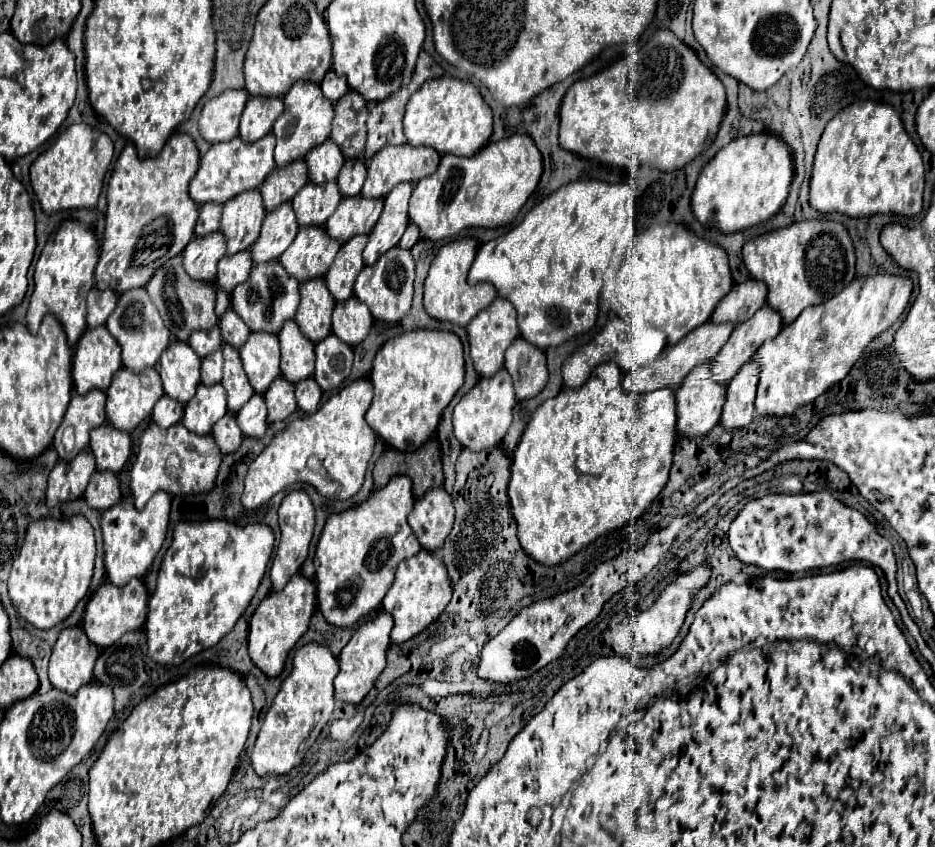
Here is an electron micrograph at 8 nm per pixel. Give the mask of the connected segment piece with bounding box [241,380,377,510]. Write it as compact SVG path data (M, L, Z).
M355 380L331 396L319 408L319 412L293 420L251 462L245 478L245 490L241 494L243 508L255 510L295 482L307 482L321 496L333 500L347 500L355 496L363 486L367 462L377 440L373 428L365 422L365 412L369 410L371 398L373 386L369 380Z

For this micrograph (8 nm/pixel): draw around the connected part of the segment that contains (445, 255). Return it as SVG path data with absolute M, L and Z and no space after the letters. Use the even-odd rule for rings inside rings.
M461 238L445 244L439 250L439 254L433 258L429 274L425 278L425 294L423 294L423 306L431 318L467 326L471 318L475 318L485 306L489 306L495 300L497 292L491 284L485 282L475 286L467 284L467 272L473 264L475 252L477 252L477 242L473 238Z

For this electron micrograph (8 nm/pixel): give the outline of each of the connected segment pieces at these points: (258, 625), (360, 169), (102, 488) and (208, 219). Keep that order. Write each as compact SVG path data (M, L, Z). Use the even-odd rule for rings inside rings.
M295 574L283 590L271 592L257 606L257 610L249 620L249 656L265 676L275 678L283 672L285 660L291 648L297 644L297 640L305 634L313 612L315 612L315 584L301 574Z
M345 160L339 176L337 176L337 186L343 196L357 196L363 188L367 176L367 168L363 160Z
M95 472L85 494L83 500L89 504L89 508L103 512L105 508L111 508L113 504L117 504L121 498L119 494L119 482L115 474L103 474L103 472Z
M203 204L199 208L195 236L207 236L207 234L219 232L219 224L221 224L221 206L219 204Z

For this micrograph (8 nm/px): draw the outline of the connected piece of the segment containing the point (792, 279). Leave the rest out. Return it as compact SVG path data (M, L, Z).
M803 220L767 232L743 246L743 264L751 278L767 284L767 304L777 310L783 324L791 324L807 306L823 304L855 278L855 252L843 224L833 220Z

